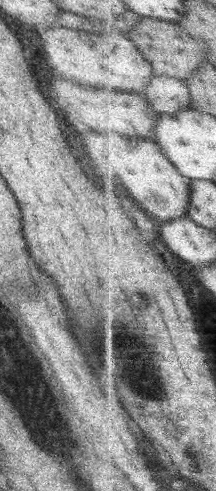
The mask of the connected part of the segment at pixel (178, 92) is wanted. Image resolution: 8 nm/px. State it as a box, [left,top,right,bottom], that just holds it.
[146,77,192,113]

